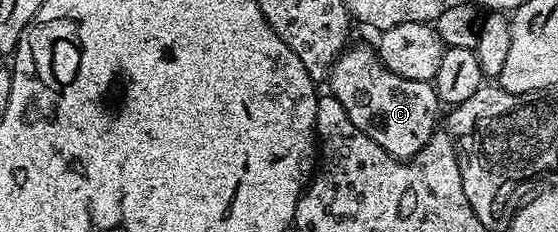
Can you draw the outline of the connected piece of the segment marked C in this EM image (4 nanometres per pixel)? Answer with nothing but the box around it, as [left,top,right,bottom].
[328,46,440,160]

